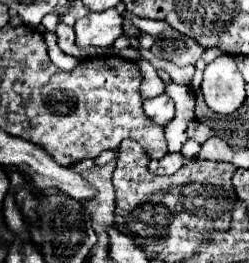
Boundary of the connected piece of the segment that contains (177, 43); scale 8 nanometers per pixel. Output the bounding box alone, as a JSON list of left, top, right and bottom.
[151,33,205,67]

